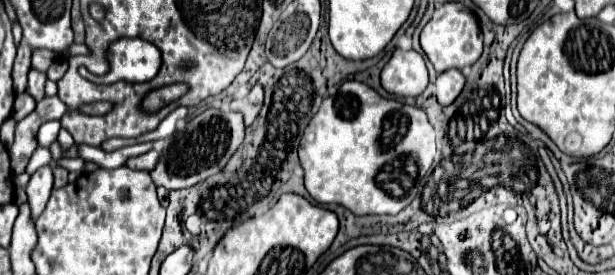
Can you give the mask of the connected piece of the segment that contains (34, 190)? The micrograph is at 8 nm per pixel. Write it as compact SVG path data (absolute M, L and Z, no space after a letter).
M46 165L42 169L38 169L32 177L30 183L26 187L26 195L28 195L28 205L30 205L30 215L32 219L38 219L50 199L52 193L52 167Z

